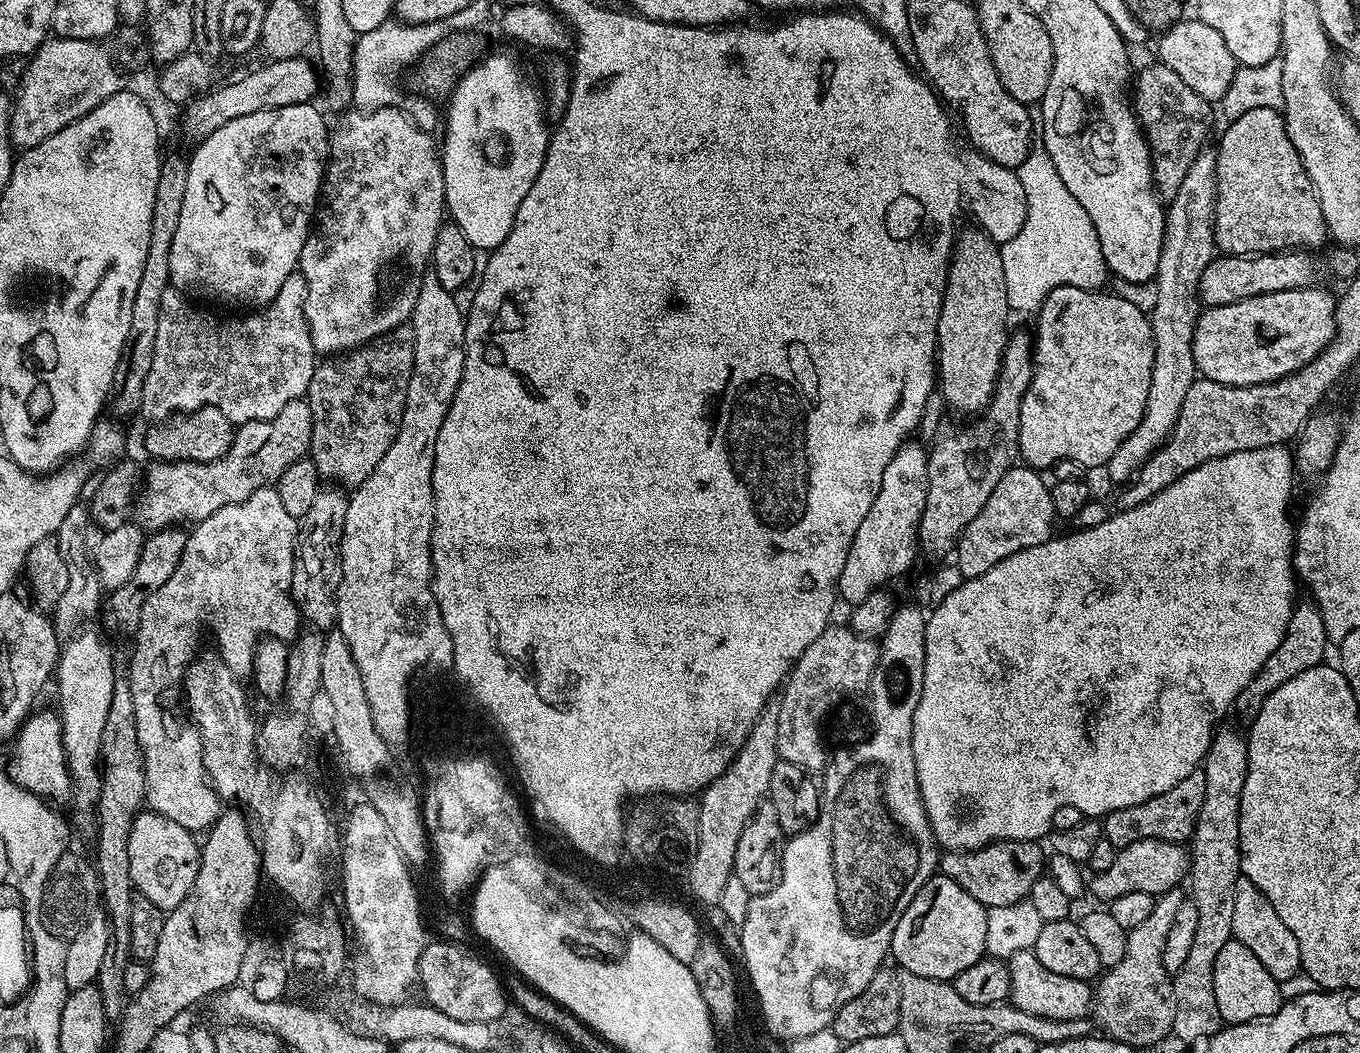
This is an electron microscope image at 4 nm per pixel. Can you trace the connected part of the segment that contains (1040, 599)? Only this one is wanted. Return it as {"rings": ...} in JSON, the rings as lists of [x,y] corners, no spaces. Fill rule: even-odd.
{"rings":[[[1283,444],[1262,446],[1258,450],[1238,450],[1238,454],[1226,454],[1210,462],[1202,462],[1202,466],[1182,474],[1182,478],[1170,482],[1170,486],[1166,486],[1146,502],[1133,508],[1116,510],[1113,516],[1112,513],[1105,515],[1104,520],[1098,522],[1098,526],[1080,528],[1069,536],[1056,534],[1051,540],[1042,542],[1038,546],[1030,546],[1030,550],[1018,550],[1018,554],[1010,554],[1010,558],[1002,558],[1002,562],[998,562],[998,566],[990,566],[986,574],[973,580],[964,580],[952,593],[946,594],[944,601],[931,609],[933,612],[930,612],[924,625],[926,662],[922,678],[922,694],[914,710],[912,745],[920,797],[936,843],[944,852],[973,852],[996,840],[1039,841],[1040,836],[1049,835],[1053,827],[1052,819],[1055,818],[1059,808],[1073,808],[1074,811],[1080,812],[1076,814],[1084,818],[1103,818],[1114,810],[1122,810],[1126,806],[1138,806],[1138,802],[1146,802],[1146,798],[1154,798],[1154,794],[1163,794],[1166,790],[1170,790],[1170,786],[1182,782],[1182,778],[1194,774],[1194,770],[1203,765],[1204,755],[1212,741],[1212,733],[1223,721],[1220,719],[1235,705],[1238,694],[1246,686],[1246,682],[1250,682],[1250,678],[1254,678],[1254,674],[1262,670],[1262,662],[1266,662],[1266,658],[1270,658],[1270,654],[1278,650],[1278,642],[1282,642],[1284,631],[1292,617],[1294,607],[1292,595],[1296,592],[1296,584],[1298,585],[1297,577],[1294,575],[1294,524],[1288,521],[1288,499],[1292,496],[1292,476],[1294,477],[1294,452],[1291,447]]]}

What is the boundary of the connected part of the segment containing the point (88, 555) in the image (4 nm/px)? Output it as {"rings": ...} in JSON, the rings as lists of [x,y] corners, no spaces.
{"rings":[[[78,502],[72,507],[70,514],[62,518],[60,529],[54,533],[56,545],[62,554],[62,562],[66,562],[66,574],[70,577],[66,582],[66,590],[62,598],[58,598],[58,606],[54,610],[54,627],[56,635],[61,638],[79,632],[85,622],[91,621],[88,619],[95,612],[97,615],[101,611],[102,589],[96,573],[96,547],[101,535],[101,529],[92,518],[89,505],[84,502]]]}

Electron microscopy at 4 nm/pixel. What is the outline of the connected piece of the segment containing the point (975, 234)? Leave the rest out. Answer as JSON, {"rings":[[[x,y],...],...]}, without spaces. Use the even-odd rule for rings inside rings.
{"rings":[[[973,226],[959,233],[955,237],[954,247],[948,262],[948,281],[944,287],[944,297],[942,298],[942,306],[938,314],[938,326],[936,327],[936,366],[938,369],[938,392],[944,395],[944,400],[956,412],[976,412],[983,413],[988,407],[988,403],[992,400],[992,393],[996,390],[996,379],[1000,373],[1000,360],[1004,357],[1004,347],[1008,345],[1008,337],[1010,335],[1010,327],[1008,328],[1008,316],[1010,317],[1010,309],[1008,299],[1006,298],[1006,274],[1002,274],[1002,254],[1000,253],[1000,245],[995,240],[990,239],[983,230]]]}

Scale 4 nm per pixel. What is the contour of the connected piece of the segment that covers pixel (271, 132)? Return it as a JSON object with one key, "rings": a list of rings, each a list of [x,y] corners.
{"rings":[[[312,102],[291,104],[281,108],[258,110],[258,114],[246,114],[242,118],[226,122],[226,126],[218,126],[214,134],[210,134],[195,145],[196,153],[188,160],[188,177],[186,178],[186,194],[182,198],[182,214],[178,218],[178,230],[174,230],[174,242],[170,246],[168,279],[171,287],[197,301],[213,300],[216,304],[237,304],[238,307],[244,308],[240,310],[259,310],[273,300],[278,290],[282,290],[282,282],[286,282],[286,278],[290,278],[297,271],[302,246],[314,223],[314,213],[322,195],[330,143],[330,124],[324,121],[325,113],[323,111],[320,113],[314,105],[315,103]]]}

